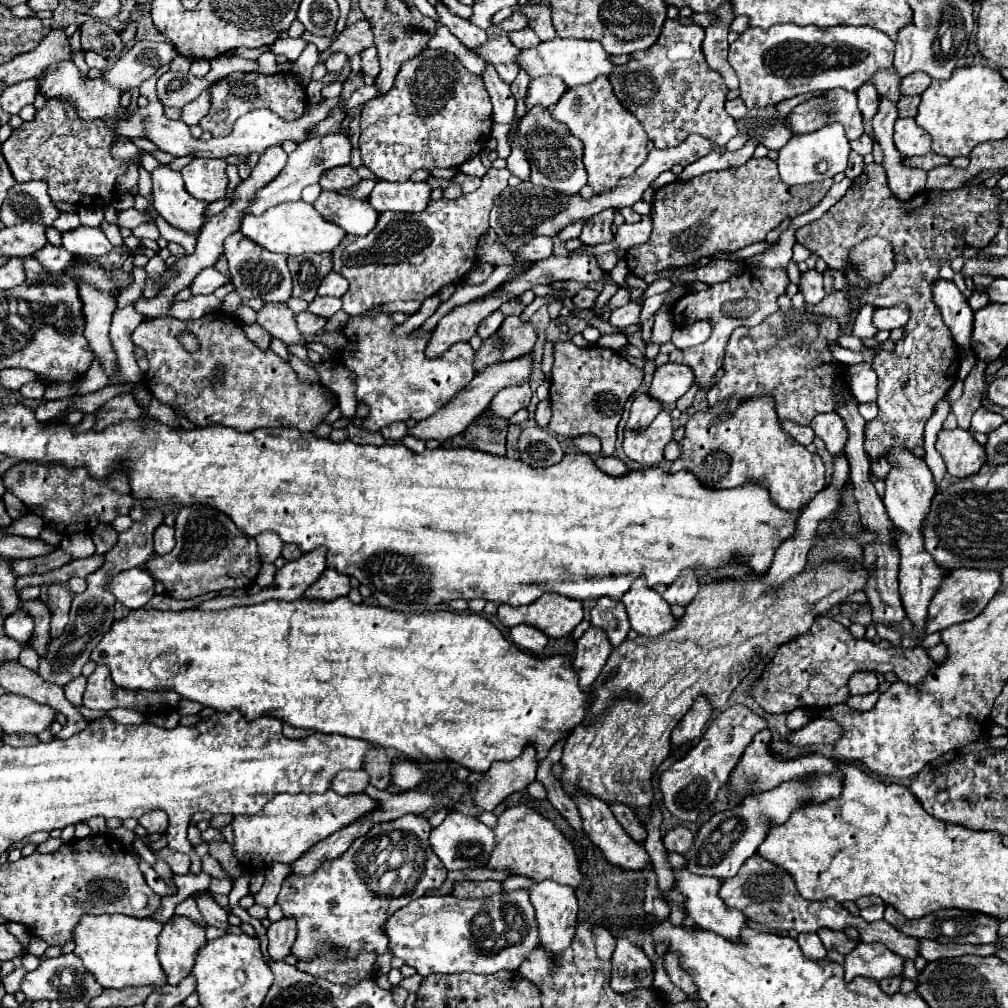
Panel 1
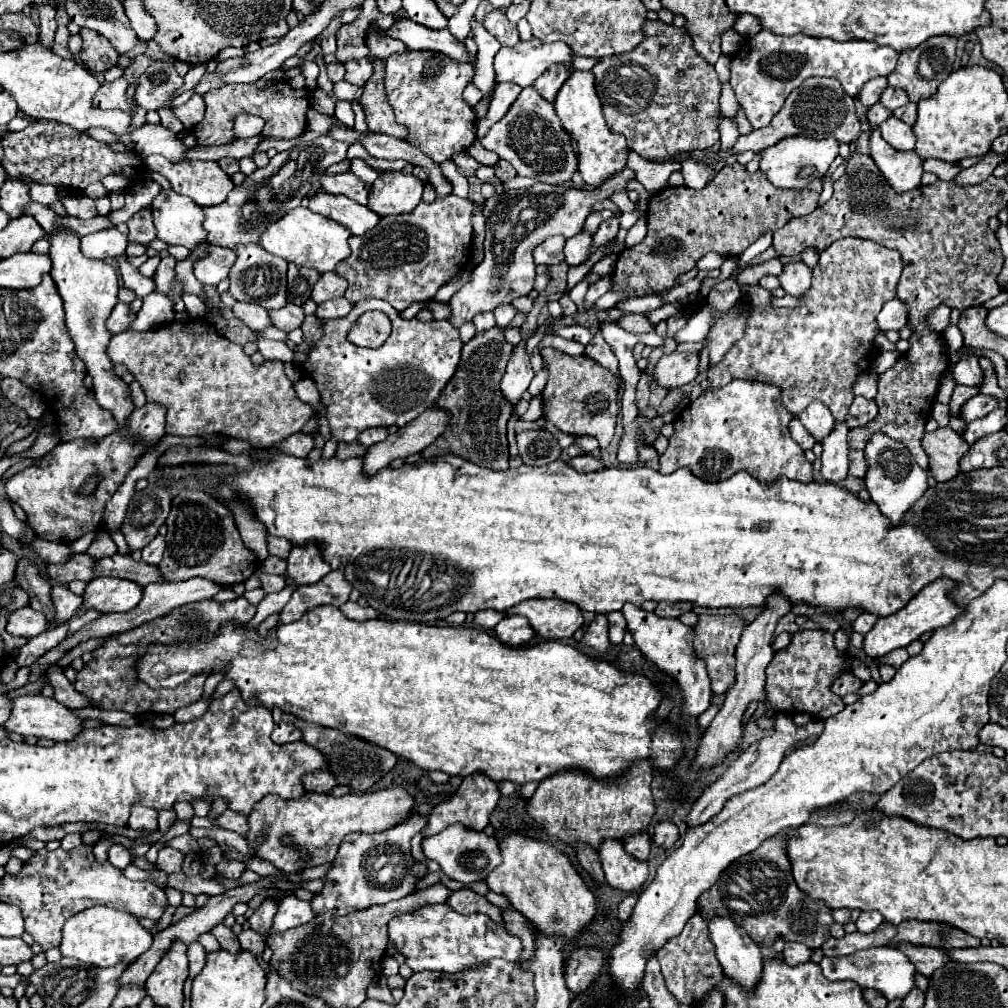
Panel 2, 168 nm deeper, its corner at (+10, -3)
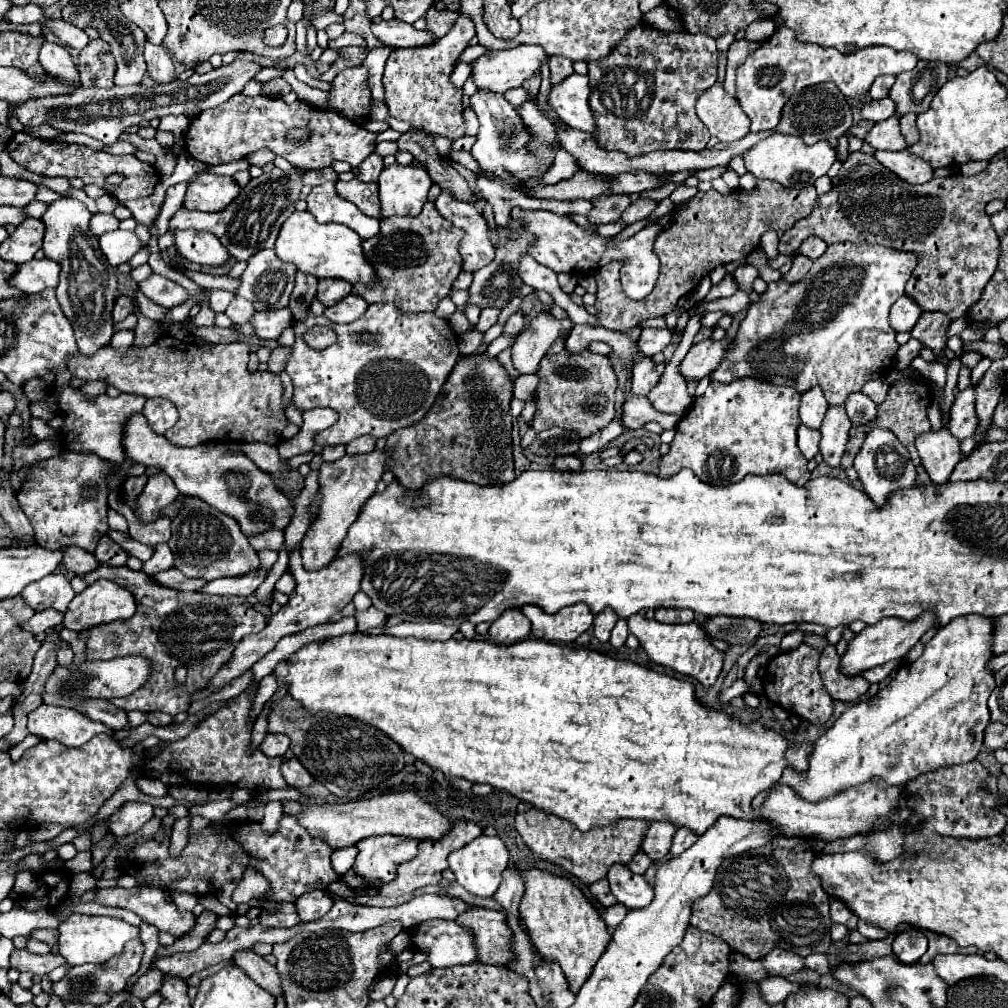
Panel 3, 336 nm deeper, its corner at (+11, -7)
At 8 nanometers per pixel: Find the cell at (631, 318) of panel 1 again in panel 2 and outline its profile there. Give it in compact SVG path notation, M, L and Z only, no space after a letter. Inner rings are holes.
M623 313L623 317L617 319L617 325L623 327L625 331L631 331L631 333L653 331L653 325L641 313Z

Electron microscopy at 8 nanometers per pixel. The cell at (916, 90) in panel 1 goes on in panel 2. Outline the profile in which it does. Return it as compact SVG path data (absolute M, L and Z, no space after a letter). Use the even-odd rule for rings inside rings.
M887 87L887 89L883 91L883 95L881 95L879 101L881 101L887 109L895 111L897 107L903 107L909 99L907 99L907 93L905 93L905 91L899 91L899 89L895 89L895 87Z

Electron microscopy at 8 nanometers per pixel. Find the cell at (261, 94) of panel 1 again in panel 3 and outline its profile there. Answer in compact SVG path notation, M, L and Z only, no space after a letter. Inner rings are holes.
M242 93L230 97L226 103L204 111L202 115L190 121L190 129L186 133L186 151L206 163L206 165L220 165L228 161L244 159L246 155L268 147L278 157L288 159L300 171L318 171L324 167L332 167L334 161L346 161L352 167L358 167L362 159L366 159L376 147L376 135L366 131L364 127L342 119L334 111L316 109L304 101L284 103L280 97L246 97ZM292 127L310 127L312 137L308 145L292 145L284 139L286 131Z

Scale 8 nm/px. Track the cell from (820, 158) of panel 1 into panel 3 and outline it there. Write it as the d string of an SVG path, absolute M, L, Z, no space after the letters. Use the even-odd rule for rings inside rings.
M772 133L770 137L762 139L762 143L756 143L746 155L742 155L746 169L756 177L756 179L772 179L778 181L784 187L810 187L814 181L822 175L828 173L832 163L836 161L834 149L828 145L828 141L818 141L814 145L806 145L800 137L794 135L782 135L782 133Z

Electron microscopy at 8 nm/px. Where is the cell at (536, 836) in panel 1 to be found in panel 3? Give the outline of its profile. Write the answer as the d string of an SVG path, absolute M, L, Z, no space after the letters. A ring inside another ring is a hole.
M528 869L520 873L526 881L526 893L520 903L520 915L530 931L530 939L534 941L538 953L544 959L556 961L562 967L570 983L570 991L574 991L576 995L582 983L588 979L594 963L606 949L606 943L610 943L606 923L592 907L592 903L580 893L580 889L574 887L568 879L554 877L540 869Z

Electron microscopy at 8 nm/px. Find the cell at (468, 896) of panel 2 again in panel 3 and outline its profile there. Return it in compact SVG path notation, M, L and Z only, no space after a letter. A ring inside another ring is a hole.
M474 907L458 915L458 925L474 931L474 945L478 949L478 963L508 965L514 959L512 931L500 911Z

